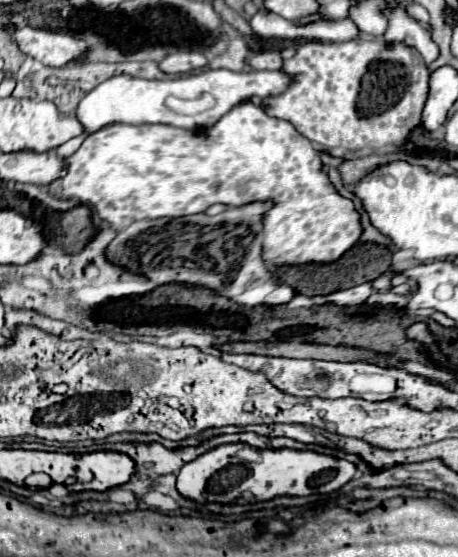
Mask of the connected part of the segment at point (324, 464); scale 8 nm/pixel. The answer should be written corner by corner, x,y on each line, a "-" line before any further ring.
242,443
220,445
196,457
194,461
186,463
178,473
176,487
184,497
194,499
198,503
206,503
206,501
232,503
246,491
254,493
258,501
266,501
278,495
332,493
342,485
346,485
356,473
354,463
346,459
322,455
316,451
298,451
298,449
284,449
284,447
264,449
264,459
260,451
262,449
242,445

